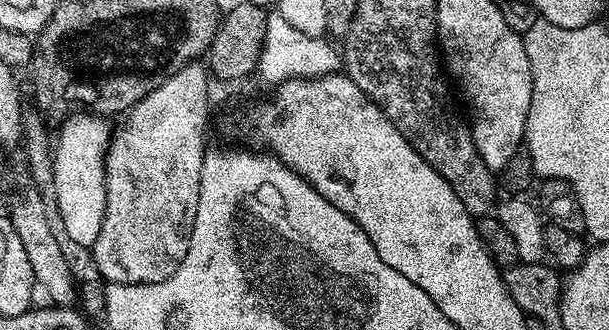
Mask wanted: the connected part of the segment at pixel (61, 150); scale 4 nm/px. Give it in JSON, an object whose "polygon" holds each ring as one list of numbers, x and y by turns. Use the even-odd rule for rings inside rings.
{"polygon":[[71,112,71,115,63,122,63,127,59,130,59,138,57,134,57,141,53,146,53,153,55,159,53,160,53,188,57,192,57,208,61,212,61,220,65,223,65,232,69,232,71,239,74,239,75,243,81,244,85,247,94,247,97,240,98,233,101,232,101,220,104,219,105,214,105,156,107,155,107,146,111,142,111,135,113,133,113,126,110,126,106,117,93,114,90,112]]}

